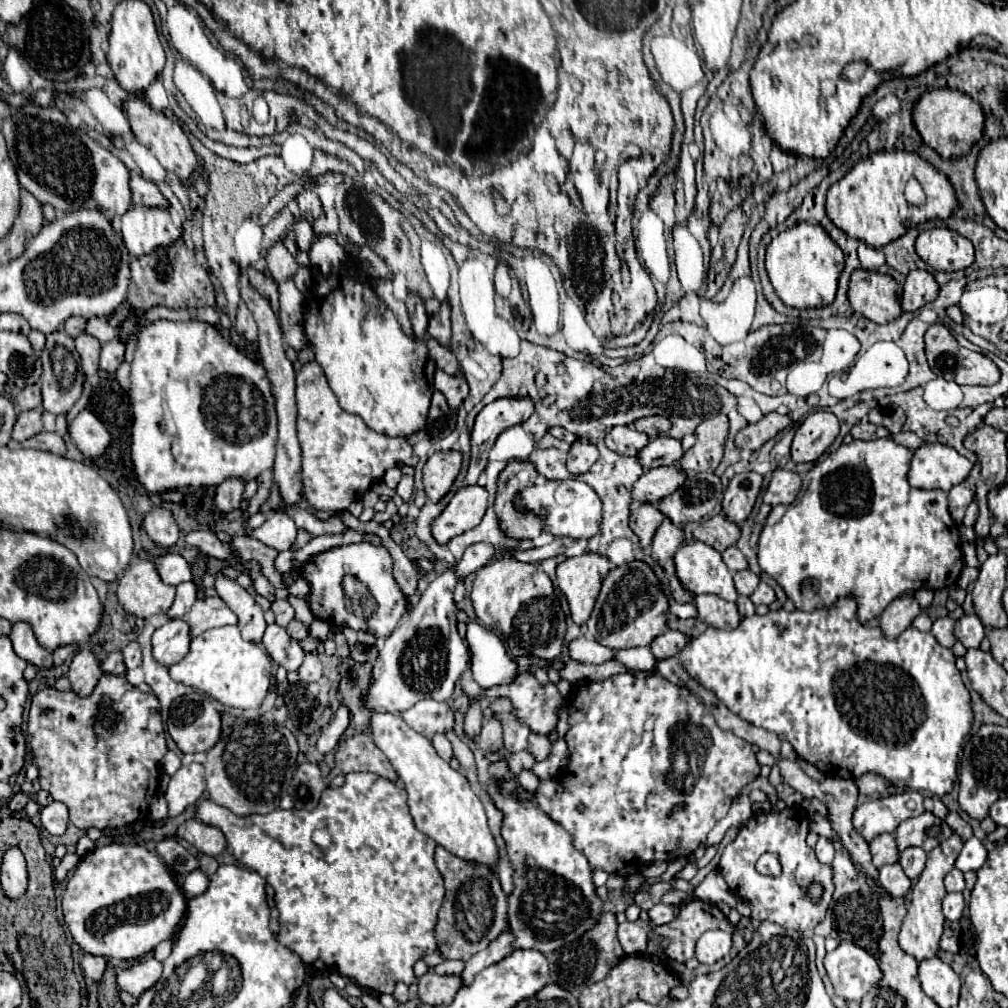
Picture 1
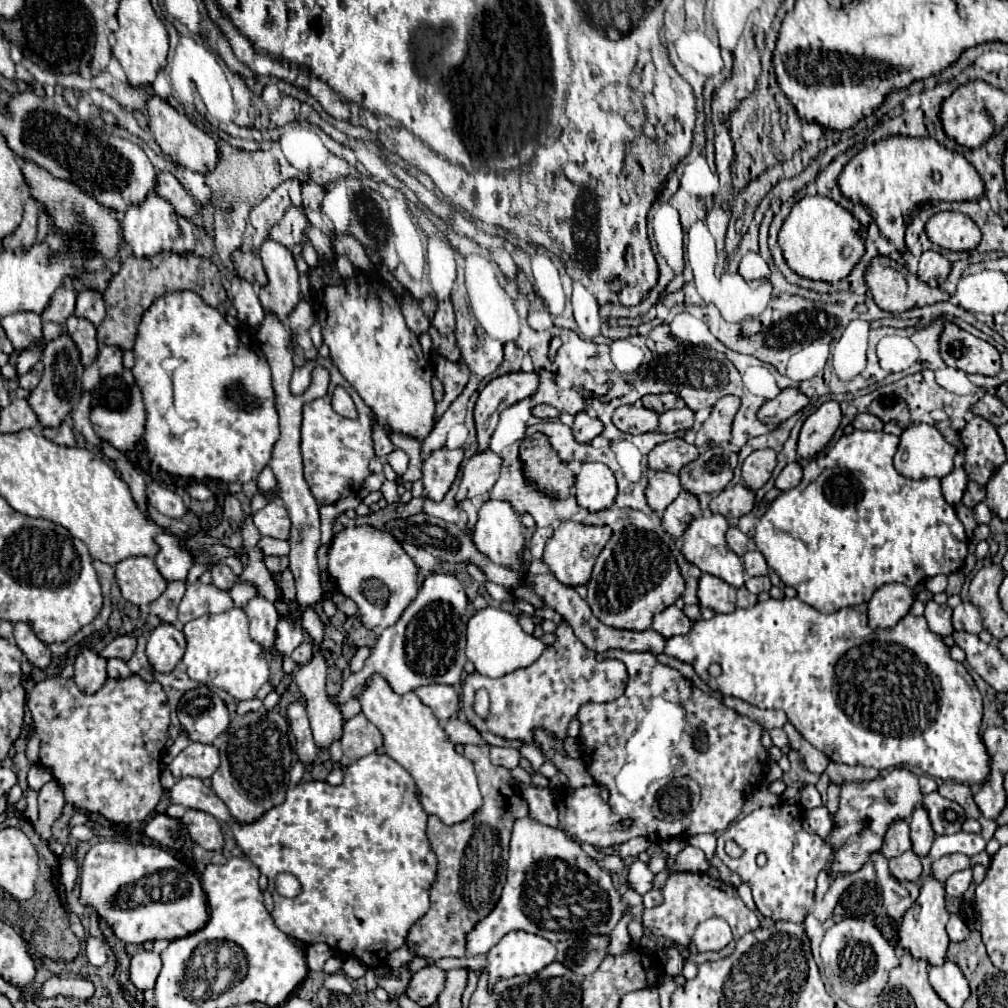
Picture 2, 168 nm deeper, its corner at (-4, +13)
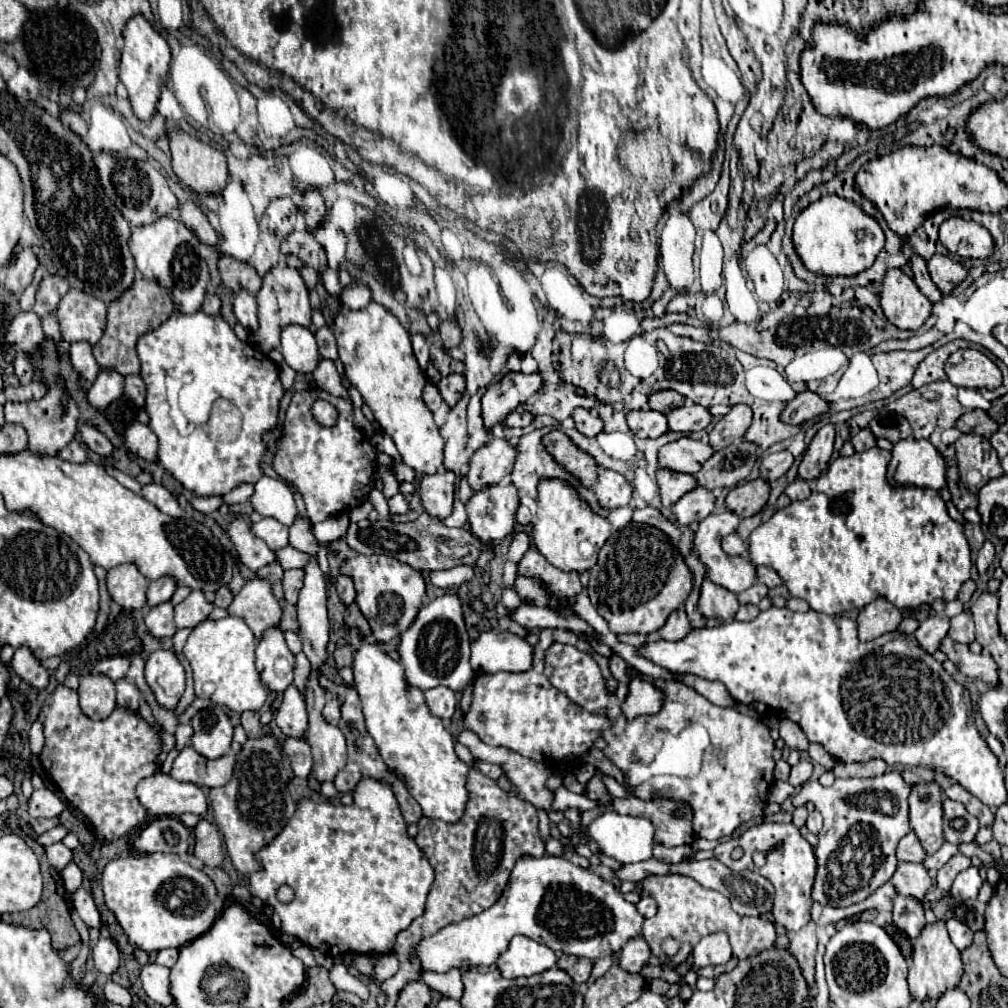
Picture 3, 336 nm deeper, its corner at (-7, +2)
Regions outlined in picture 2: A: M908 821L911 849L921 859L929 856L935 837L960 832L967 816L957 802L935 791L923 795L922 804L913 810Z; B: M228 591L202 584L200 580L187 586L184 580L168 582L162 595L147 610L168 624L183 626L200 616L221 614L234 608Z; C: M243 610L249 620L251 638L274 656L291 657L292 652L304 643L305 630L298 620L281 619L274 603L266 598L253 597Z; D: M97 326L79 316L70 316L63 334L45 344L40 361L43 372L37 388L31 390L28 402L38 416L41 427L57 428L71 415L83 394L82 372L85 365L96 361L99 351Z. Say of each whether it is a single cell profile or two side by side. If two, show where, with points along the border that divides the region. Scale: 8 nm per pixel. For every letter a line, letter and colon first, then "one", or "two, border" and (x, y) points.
A: two, border (922, 805), (929, 821), (936, 836)
B: two, border (187, 586), (177, 607), (179, 624)
C: two, border (281, 619), (275, 626), (274, 636), (274, 648), (279, 655)
D: two, border (65, 327), (67, 333), (73, 339), (79, 351), (79, 358), (84, 365)

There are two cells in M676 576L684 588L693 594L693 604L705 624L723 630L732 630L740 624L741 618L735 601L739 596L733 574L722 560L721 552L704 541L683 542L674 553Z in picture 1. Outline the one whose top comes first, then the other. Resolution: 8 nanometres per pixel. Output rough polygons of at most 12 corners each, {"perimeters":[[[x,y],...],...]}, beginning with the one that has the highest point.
{"perimeters":[[[704,541],[674,553],[676,576],[693,596],[735,602],[721,552]],[[714,594],[694,596],[705,624],[732,630],[741,618],[735,602]]]}

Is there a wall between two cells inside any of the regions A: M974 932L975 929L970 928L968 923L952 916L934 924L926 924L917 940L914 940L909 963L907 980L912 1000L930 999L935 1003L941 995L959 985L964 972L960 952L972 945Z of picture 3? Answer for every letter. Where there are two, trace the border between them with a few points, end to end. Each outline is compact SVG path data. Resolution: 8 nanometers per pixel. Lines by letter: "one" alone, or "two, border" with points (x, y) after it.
A: two, border (944, 920), (948, 937), (959, 952)

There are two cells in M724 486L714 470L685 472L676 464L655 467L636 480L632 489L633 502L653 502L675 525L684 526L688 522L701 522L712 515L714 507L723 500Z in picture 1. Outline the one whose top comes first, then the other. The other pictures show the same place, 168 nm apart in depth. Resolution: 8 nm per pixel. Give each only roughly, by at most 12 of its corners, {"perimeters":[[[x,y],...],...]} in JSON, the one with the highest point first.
{"perimeters":[[[676,464],[655,467],[636,480],[633,502],[658,503],[686,480]],[[714,470],[687,472],[657,503],[675,525],[701,522],[723,500]]]}

